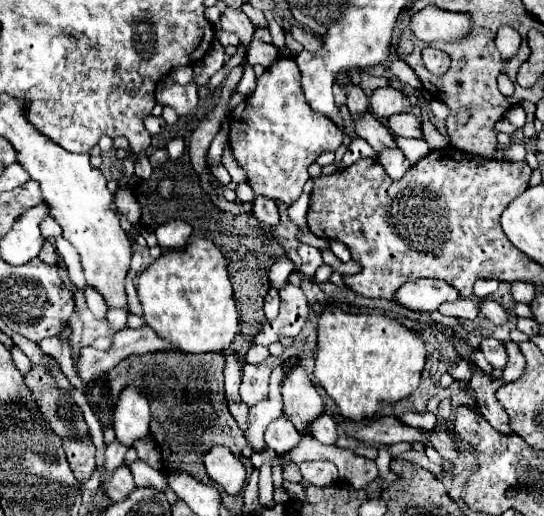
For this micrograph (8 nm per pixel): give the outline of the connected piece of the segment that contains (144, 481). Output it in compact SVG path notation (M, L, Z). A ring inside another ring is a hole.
M140 459L130 463L128 469L132 471L134 481L136 481L138 487L154 487L154 489L164 491L164 487L168 485L168 477L166 477L164 471L156 471L156 469L152 469L148 463L144 463Z

